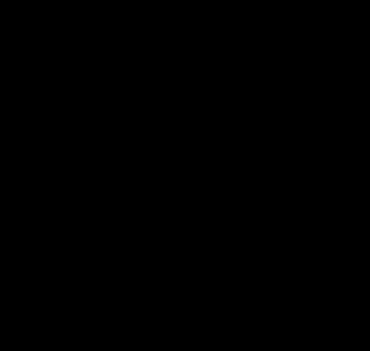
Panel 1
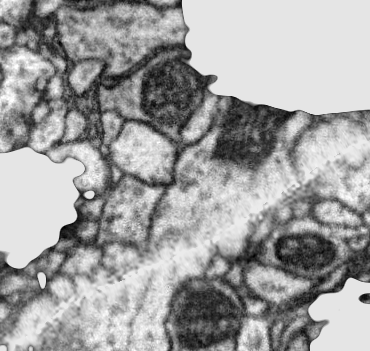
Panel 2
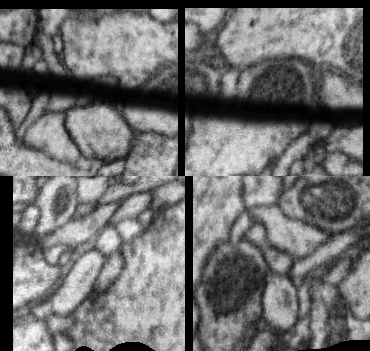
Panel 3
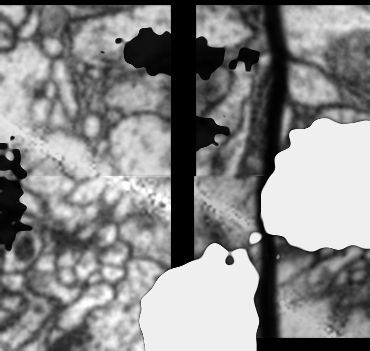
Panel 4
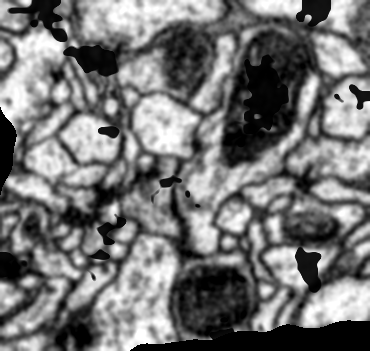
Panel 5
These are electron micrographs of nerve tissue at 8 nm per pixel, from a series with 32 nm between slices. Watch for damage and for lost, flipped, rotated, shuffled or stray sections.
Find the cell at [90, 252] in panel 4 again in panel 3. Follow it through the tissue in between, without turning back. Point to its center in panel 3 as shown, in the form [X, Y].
[132, 205]

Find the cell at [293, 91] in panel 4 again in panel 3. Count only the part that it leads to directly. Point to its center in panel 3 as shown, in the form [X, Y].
[336, 93]

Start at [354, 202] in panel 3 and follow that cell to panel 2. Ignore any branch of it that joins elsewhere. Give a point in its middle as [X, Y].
[305, 248]

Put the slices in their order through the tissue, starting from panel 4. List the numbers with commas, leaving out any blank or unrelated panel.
4, 5, 2, 3

